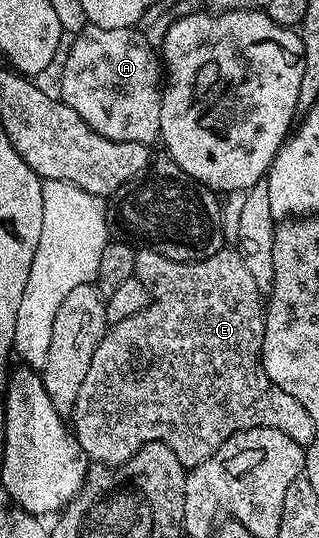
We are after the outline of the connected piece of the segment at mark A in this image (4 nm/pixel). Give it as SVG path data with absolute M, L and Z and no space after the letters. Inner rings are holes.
M89 24L71 38L72 46L63 54L64 66L60 69L59 96L80 118L111 141L155 142L160 135L160 99L162 96L162 65L158 53L148 46L142 34L130 29L103 29Z

